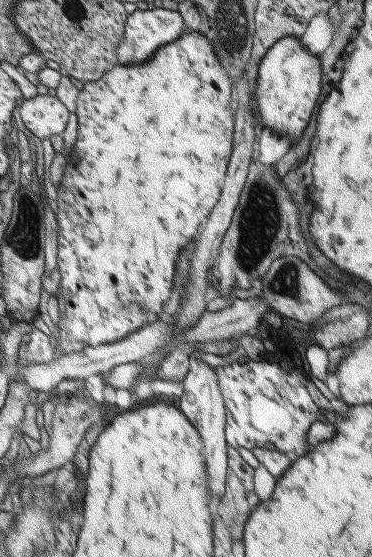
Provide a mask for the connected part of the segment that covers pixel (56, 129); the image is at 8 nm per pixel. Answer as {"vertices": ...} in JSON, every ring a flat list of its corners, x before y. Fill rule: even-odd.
{"vertices":[[38,95,24,100,19,112,26,128,41,140,63,135,70,123,69,108,57,95]]}

